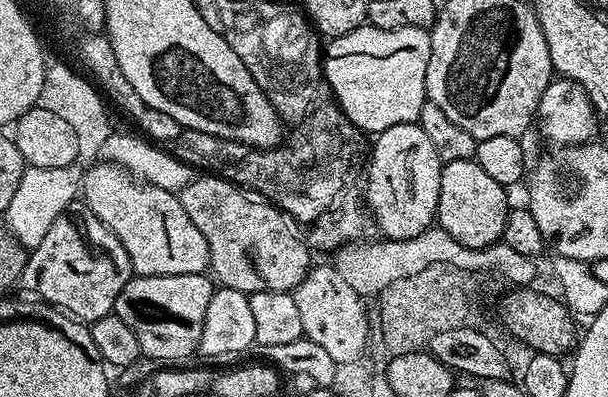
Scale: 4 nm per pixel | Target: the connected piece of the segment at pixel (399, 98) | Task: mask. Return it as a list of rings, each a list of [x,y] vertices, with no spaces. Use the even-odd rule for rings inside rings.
[[[366,24],[358,26],[340,38],[332,38],[326,43],[323,54],[323,75],[328,78],[339,106],[361,131],[378,136],[397,124],[418,123],[423,103],[427,101],[425,72],[429,68],[431,51],[431,31],[421,28],[373,28]]]

